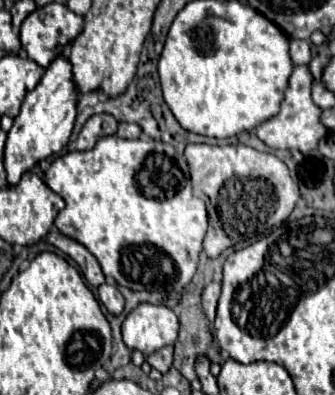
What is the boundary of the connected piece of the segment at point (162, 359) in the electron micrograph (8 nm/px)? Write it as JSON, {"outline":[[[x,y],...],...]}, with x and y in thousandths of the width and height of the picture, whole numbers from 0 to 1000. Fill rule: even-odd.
{"outline":[[[484,878],[484,884],[460,889],[454,899],[436,904],[436,914],[442,914],[460,934],[472,934],[478,944],[496,944],[496,939],[507,934],[507,924],[513,924],[513,878]]]}

